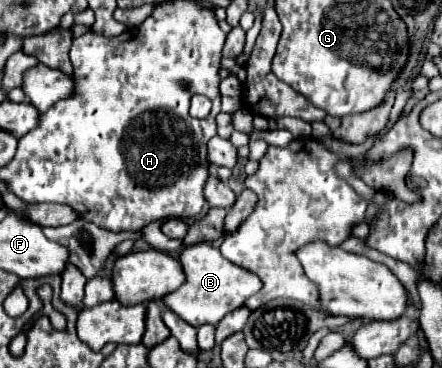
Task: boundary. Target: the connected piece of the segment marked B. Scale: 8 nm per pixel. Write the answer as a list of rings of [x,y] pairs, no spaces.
[[[213,243],[183,247],[179,253],[179,263],[185,273],[185,283],[177,291],[165,295],[161,301],[167,309],[171,309],[193,327],[201,327],[203,323],[219,323],[219,319],[223,319],[227,311],[239,309],[247,297],[255,295],[261,289],[261,281],[257,275],[243,271],[233,263],[227,263],[227,259],[223,259]]]

